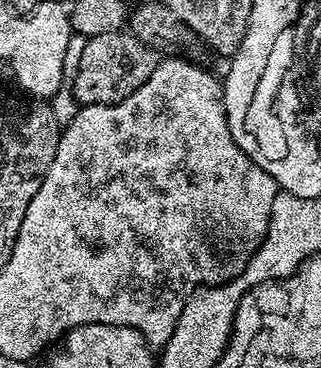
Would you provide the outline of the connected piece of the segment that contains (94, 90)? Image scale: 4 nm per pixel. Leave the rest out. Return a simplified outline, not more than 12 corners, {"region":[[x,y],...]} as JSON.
{"region":[[127,30],[93,35],[70,80],[77,104],[117,103],[157,52]]}

